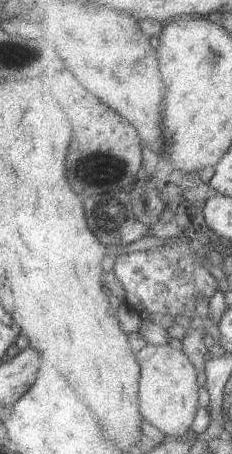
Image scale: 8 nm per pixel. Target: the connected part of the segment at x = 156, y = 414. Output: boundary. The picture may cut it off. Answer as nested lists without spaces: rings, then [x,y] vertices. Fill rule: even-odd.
[[[147,344],[137,355],[141,361],[143,373],[143,413],[145,417],[161,430],[167,438],[184,438],[196,424],[201,408],[202,386],[199,385],[199,371],[189,359],[189,355],[171,345]]]

